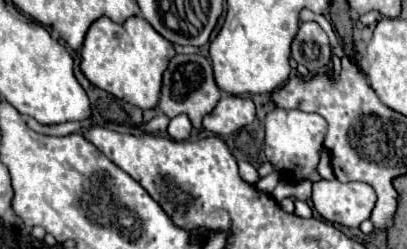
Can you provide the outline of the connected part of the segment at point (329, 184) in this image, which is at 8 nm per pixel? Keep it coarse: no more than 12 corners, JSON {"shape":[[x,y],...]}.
{"shape":[[319,180],[313,208],[329,222],[357,228],[373,210],[373,188]]}

